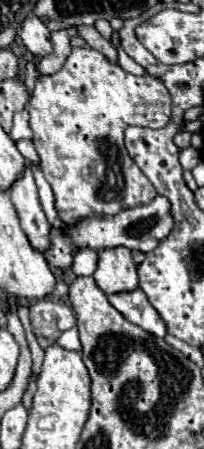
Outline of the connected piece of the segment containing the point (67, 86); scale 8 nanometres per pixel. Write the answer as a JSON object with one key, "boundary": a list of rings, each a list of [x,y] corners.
{"boundary":[[[74,48],[62,70],[38,76],[34,94],[28,102],[28,112],[33,130],[32,142],[40,156],[42,172],[54,190],[58,216],[64,222],[78,224],[86,218],[114,216],[126,210],[128,202],[134,202],[134,198],[142,196],[142,192],[154,192],[150,180],[128,156],[122,138],[128,126],[146,126],[152,130],[168,126],[172,114],[172,98],[158,78],[132,76],[118,64],[110,64],[94,48]]]}

